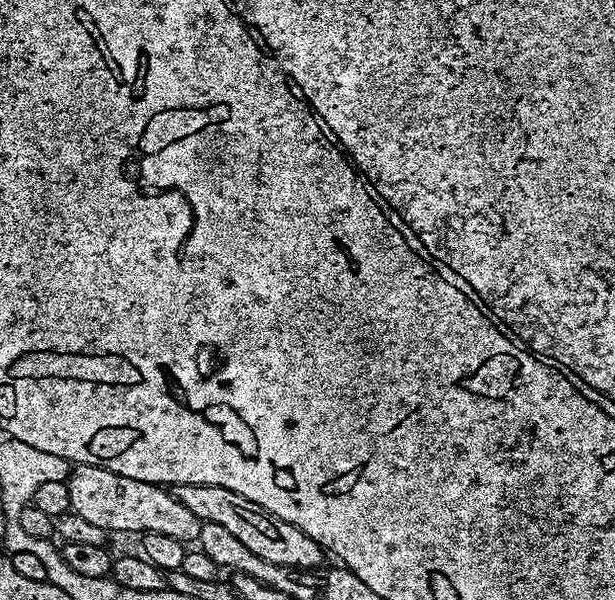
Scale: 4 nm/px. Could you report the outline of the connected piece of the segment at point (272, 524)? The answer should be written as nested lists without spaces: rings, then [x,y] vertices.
[[[183,484],[172,487],[171,493],[202,522],[219,524],[231,536],[236,536],[239,544],[243,544],[259,560],[267,560],[267,564],[280,566],[295,566],[298,570],[316,570],[327,558],[322,550],[307,532],[295,528],[295,524],[287,524],[287,520],[279,520],[274,514],[267,513],[259,504],[251,504],[247,496],[239,496],[239,492],[231,492],[231,488],[223,488],[215,484]]]

